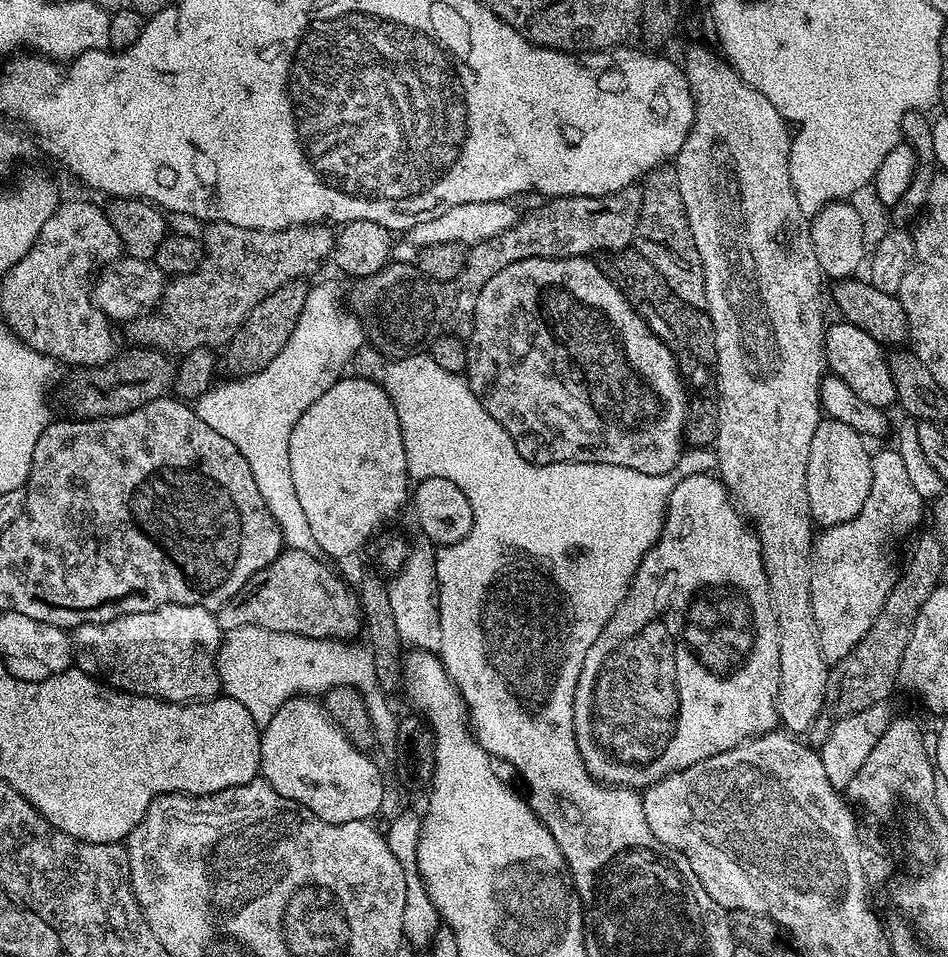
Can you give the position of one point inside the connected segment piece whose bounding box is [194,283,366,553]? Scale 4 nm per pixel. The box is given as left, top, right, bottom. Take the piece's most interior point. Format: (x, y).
(258, 411)

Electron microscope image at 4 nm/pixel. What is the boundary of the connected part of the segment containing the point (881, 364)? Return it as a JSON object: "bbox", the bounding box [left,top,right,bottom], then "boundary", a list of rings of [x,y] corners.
{"bbox":[824,322,896,410],"boundary":[[[847,322],[839,323],[829,323],[824,333],[824,359],[831,375],[842,378],[842,382],[846,382],[846,386],[850,386],[850,390],[854,390],[854,394],[870,406],[884,410],[887,404],[895,405],[896,387],[885,349],[870,338],[866,330],[858,330],[858,326]]]}

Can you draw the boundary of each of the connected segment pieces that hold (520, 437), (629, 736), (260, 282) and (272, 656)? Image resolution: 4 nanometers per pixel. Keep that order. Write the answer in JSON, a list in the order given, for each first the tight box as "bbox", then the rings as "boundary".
[{"bbox":[466,256,684,476],"boundary":[[[577,256],[575,260],[567,263],[541,263],[541,260],[532,260],[532,263],[514,262],[510,266],[506,266],[506,270],[498,270],[498,274],[494,274],[494,278],[490,278],[490,282],[486,282],[486,286],[482,286],[482,290],[478,294],[478,302],[474,306],[474,322],[472,323],[472,332],[466,338],[468,346],[468,366],[466,369],[466,379],[468,385],[472,388],[472,393],[478,398],[478,402],[482,402],[482,406],[493,418],[503,426],[510,434],[510,438],[514,442],[514,446],[518,450],[520,456],[527,456],[533,461],[542,464],[609,464],[610,466],[622,466],[630,470],[638,470],[638,474],[650,474],[651,476],[667,476],[673,471],[679,460],[682,460],[680,453],[680,422],[684,416],[684,391],[681,391],[680,381],[676,378],[676,371],[673,371],[673,362],[671,356],[664,350],[652,336],[648,335],[640,320],[632,315],[629,311],[628,304],[624,303],[622,296],[624,291],[616,285],[611,278],[608,277],[607,271],[603,267],[600,268],[595,264],[595,259]]]},{"bbox":[574,476,780,790],"boundary":[[[688,476],[677,479],[676,489],[672,492],[671,498],[668,499],[668,510],[664,513],[664,528],[660,532],[659,538],[656,539],[656,545],[653,546],[646,555],[640,560],[638,570],[632,579],[632,585],[628,587],[628,596],[620,603],[618,610],[606,622],[602,634],[598,634],[598,642],[590,646],[586,654],[586,662],[582,662],[582,670],[578,674],[578,686],[574,690],[574,738],[578,750],[582,754],[582,762],[586,762],[586,770],[596,780],[601,781],[609,786],[619,786],[621,788],[630,788],[633,790],[643,790],[649,784],[656,784],[662,778],[666,778],[675,772],[681,772],[684,768],[694,766],[694,762],[702,762],[714,754],[722,754],[726,750],[736,748],[744,740],[754,736],[763,736],[765,732],[773,731],[777,727],[778,717],[776,715],[776,699],[778,698],[778,686],[780,685],[780,663],[778,662],[778,626],[776,625],[776,615],[772,609],[772,599],[770,590],[766,582],[766,570],[762,562],[762,550],[760,549],[760,539],[749,521],[742,515],[741,509],[730,499],[730,493],[724,487],[724,481],[712,476]]]},{"bbox":[131,220,334,354],"boundary":[[[221,220],[209,223],[202,239],[202,255],[200,264],[189,276],[177,276],[171,281],[169,288],[162,292],[162,303],[155,314],[145,315],[131,325],[132,332],[140,336],[142,345],[151,346],[165,354],[183,354],[199,348],[220,350],[240,324],[262,302],[264,296],[274,294],[282,286],[292,280],[304,280],[311,272],[320,268],[323,260],[329,259],[334,239],[333,229],[328,226],[293,226],[283,228],[280,232],[263,232],[257,228],[230,226]]]},{"bbox":[216,626,401,744],"boundary":[[[246,626],[227,633],[221,639],[220,653],[216,656],[216,673],[220,675],[223,695],[242,702],[261,730],[291,696],[323,694],[338,686],[357,688],[364,696],[370,716],[376,716],[384,728],[392,728],[392,732],[380,732],[380,736],[392,744],[392,739],[398,738],[401,717],[392,713],[389,699],[376,684],[371,651],[352,643],[356,642],[345,642],[340,638],[319,640]]]}]

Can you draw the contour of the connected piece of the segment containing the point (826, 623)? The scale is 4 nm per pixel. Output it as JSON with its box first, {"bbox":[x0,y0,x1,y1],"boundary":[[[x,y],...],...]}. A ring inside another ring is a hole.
{"bbox":[810,472,925,642],"boundary":[[[902,472],[898,479],[887,485],[873,483],[865,505],[856,517],[840,525],[825,527],[821,536],[819,533],[815,537],[810,594],[816,633],[821,642],[827,641],[828,636],[848,636],[851,632],[862,637],[870,630],[894,583],[893,573],[888,573],[888,564],[884,561],[884,539],[895,528],[908,528],[918,523],[923,512],[925,515],[925,501],[910,484],[909,475]]]}

